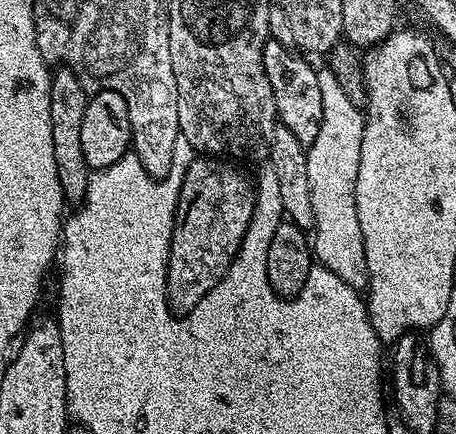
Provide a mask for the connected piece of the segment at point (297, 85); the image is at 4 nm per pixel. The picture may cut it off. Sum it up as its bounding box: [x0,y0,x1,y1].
[263,42,321,145]

